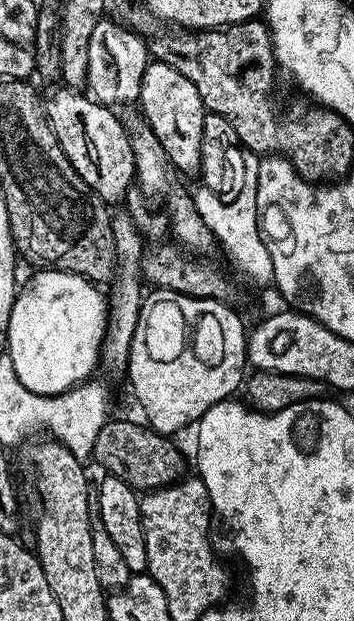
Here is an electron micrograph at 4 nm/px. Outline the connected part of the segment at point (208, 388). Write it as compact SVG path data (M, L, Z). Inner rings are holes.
M153 289L142 298L141 312L139 313L139 321L135 325L135 337L131 341L131 353L129 354L129 366L127 368L127 376L129 375L129 383L133 386L133 395L137 398L137 403L141 406L141 411L145 414L144 422L153 430L158 431L160 435L170 437L176 436L176 431L181 431L185 426L196 424L201 416L207 413L207 409L211 409L217 403L224 403L230 398L229 395L237 386L242 386L243 380L247 375L247 359L241 356L241 341L247 337L247 327L241 324L241 319L236 314L234 308L223 305L214 299L196 299L195 297L187 297L178 291L163 291Z

